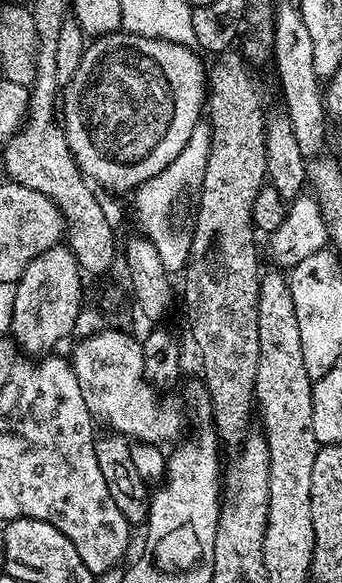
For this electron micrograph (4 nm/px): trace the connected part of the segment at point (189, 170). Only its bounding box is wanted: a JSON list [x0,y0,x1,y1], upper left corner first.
[131,123,210,274]

